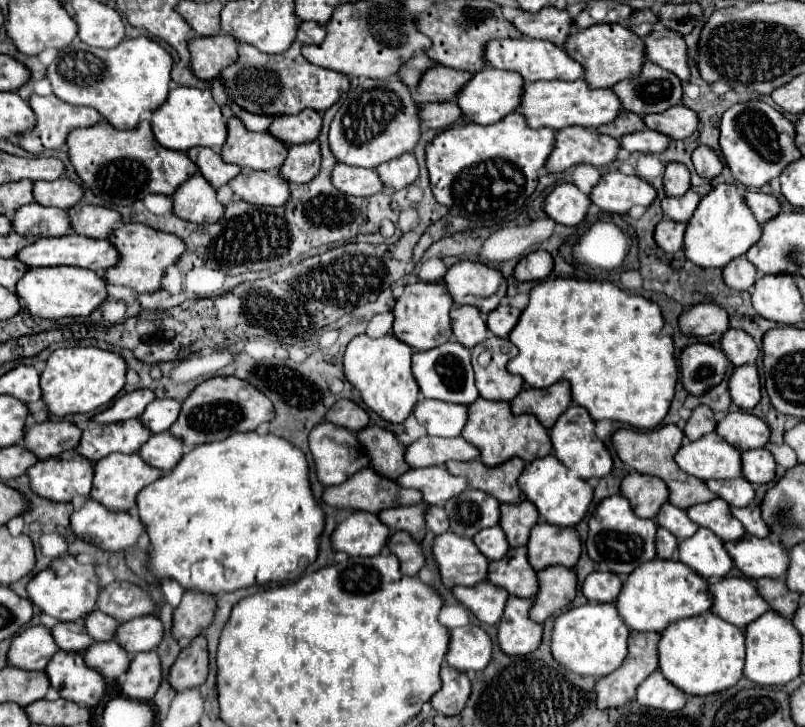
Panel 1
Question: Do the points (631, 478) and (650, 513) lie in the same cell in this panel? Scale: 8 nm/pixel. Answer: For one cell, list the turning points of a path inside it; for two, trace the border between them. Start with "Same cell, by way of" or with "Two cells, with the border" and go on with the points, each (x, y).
Same cell, by way of (646, 488)

